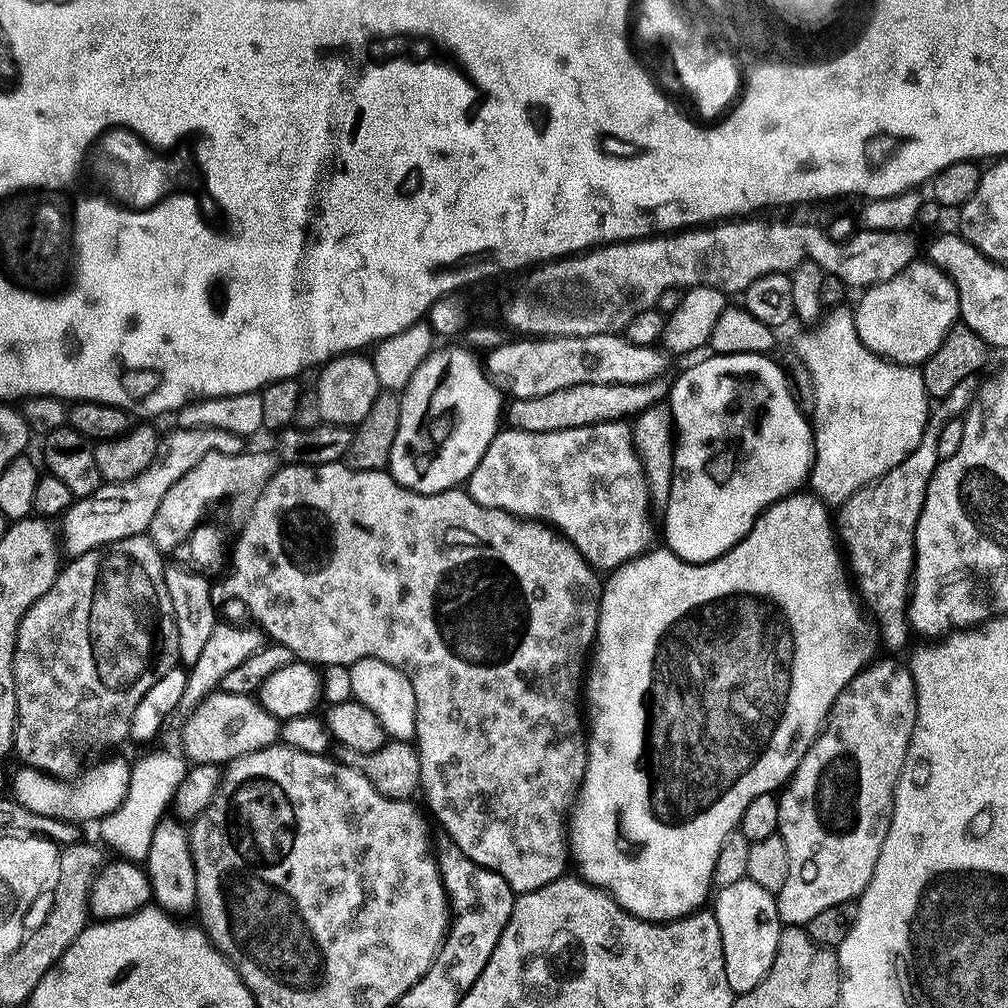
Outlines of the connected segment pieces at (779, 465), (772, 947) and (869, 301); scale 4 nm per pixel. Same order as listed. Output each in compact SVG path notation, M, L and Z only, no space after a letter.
M709 355L709 360L693 366L689 372L684 372L672 385L670 407L674 421L676 457L674 458L674 474L672 475L672 493L670 502L666 505L668 512L664 516L664 528L662 524L662 536L668 539L667 551L673 552L679 560L685 560L687 564L712 564L715 560L722 559L727 552L732 552L754 530L754 526L760 521L760 515L771 508L779 500L785 500L787 496L797 495L800 488L809 483L812 475L812 466L816 462L816 437L813 425L809 417L794 402L790 394L788 378L779 363L776 364L768 356L717 356Z
M747 879L719 889L714 904L715 900L714 911L722 930L722 946L726 950L726 978L732 993L745 996L764 981L766 974L770 974L770 966L774 966L778 954L782 925L776 896L770 890L762 890L758 882Z
M930 262L911 264L898 278L871 287L854 308L858 338L876 356L894 364L923 366L960 320L960 299L954 282Z

